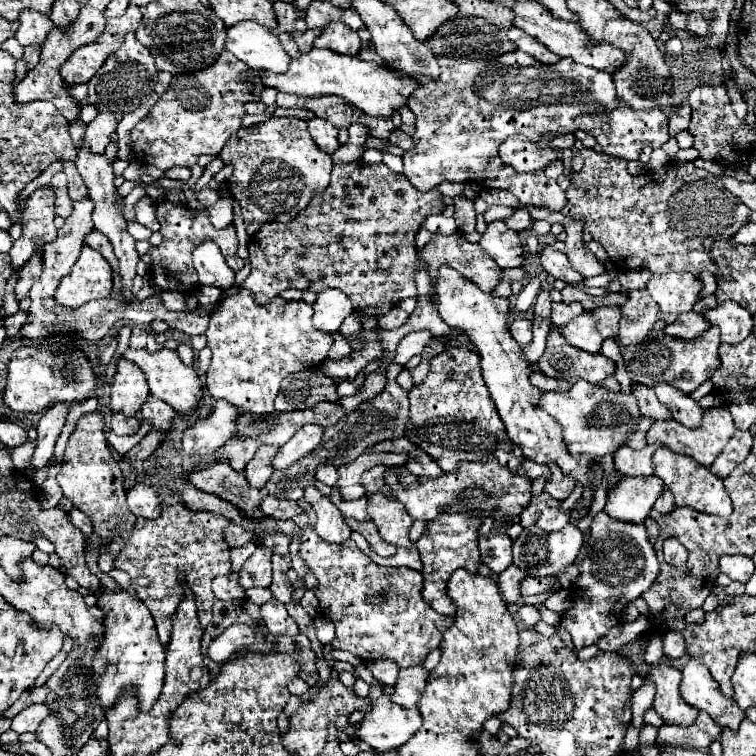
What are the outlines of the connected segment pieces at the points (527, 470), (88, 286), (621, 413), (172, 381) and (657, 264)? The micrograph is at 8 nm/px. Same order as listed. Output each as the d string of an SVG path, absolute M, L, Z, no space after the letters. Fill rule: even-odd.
M525 458L525 460L521 462L519 474L521 474L521 476L527 476L527 478L531 478L531 480L535 480L535 478L539 478L539 476L547 478L551 472L549 472L549 468L547 468L547 466L541 466L541 464L537 464L537 462L533 462L533 460Z
M87 244L81 250L73 270L63 276L57 286L57 304L77 308L97 298L107 298L113 292L113 272L109 262Z
M577 380L569 392L543 392L537 408L545 410L561 424L563 440L571 456L589 454L601 458L609 452L615 452L625 444L625 434L633 430L641 418L637 400L631 394L609 392L603 386L589 384L585 380Z
M129 348L125 354L123 354L125 360L131 360L135 362L147 382L149 382L149 388L151 388L151 394L163 402L167 402L175 412L179 414L185 414L185 412L191 412L197 402L201 400L201 380L197 376L197 372L191 368L191 366L185 366L177 354L177 350L169 350L169 348L159 348L155 352L149 352L149 350L133 350Z
M581 148L577 152L583 158L583 166L581 170L571 172L567 204L561 212L569 212L575 220L585 220L585 232L607 250L611 264L619 272L651 270L653 274L661 274L677 270L699 276L703 270L709 270L717 278L717 264L713 264L711 248L715 242L729 240L739 228L743 228L749 222L751 210L727 192L713 174L697 168L693 162L669 162L661 170L631 176L627 172L627 162L621 158L595 152L593 148Z

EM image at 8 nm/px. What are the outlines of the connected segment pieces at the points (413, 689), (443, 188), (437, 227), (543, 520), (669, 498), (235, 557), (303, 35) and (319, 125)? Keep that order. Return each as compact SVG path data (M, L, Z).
M417 664L417 666L401 668L391 700L403 708L417 708L419 698L427 688L427 682L429 682L429 670L425 666Z
M442 182L436 189L445 196L450 196L452 198L463 194L463 183L452 183L452 182Z
M431 214L431 216L427 216L427 220L425 220L423 226L429 232L439 232L439 234L453 234L457 230L455 220L453 218L447 218L443 214Z
M545 508L537 520L539 528L545 532L561 530L565 524L569 524L569 512L559 510L559 508Z
M665 488L665 492L661 492L661 496L657 498L657 502L655 502L655 506L653 506L659 514L667 514L667 512L671 512L673 508L675 508L675 504L673 504L673 494Z
M247 542L247 544L243 544L243 546L239 546L239 548L231 548L231 570L233 572L239 572L241 570L241 566L243 566L243 562L255 552L255 544L251 544L251 542Z
M305 30L305 32L291 32L291 38L295 40L295 44L299 46L301 52L309 52L313 48L313 38L317 30Z
M323 118L309 120L309 132L311 132L315 144L327 154L333 154L341 146L339 138L337 138L337 128Z

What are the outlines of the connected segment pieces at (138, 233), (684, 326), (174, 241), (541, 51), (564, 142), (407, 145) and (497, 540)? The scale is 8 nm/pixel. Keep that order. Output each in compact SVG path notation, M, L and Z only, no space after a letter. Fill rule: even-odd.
M136 221L127 223L127 231L133 236L136 241L148 240L152 231Z
M687 312L687 314L681 314L673 324L665 326L663 334L677 336L677 338L697 338L697 336L701 336L701 332L705 332L707 328L709 328L709 322L703 320L701 314L697 314L697 312Z
M161 202L157 206L157 220L161 224L161 236L163 242L159 246L151 246L149 254L151 254L151 264L153 264L153 276L155 276L155 286L159 286L161 290L177 290L181 294L193 294L199 288L199 280L191 262L191 250L201 244L203 240L211 238L213 242L217 242L217 246L221 248L221 252L225 256L233 256L237 252L237 230L233 224L217 230L213 228L207 210L201 210L197 216L191 214L191 210L187 206L175 206L173 202Z
M521 30L517 32L517 40L515 40L515 44L517 44L519 50L527 52L529 56L533 56L535 60L539 60L539 62L543 62L543 64L553 64L553 62L559 60L559 56L553 54L547 46L543 46L539 40L535 40L533 36L529 36L529 34L521 32Z
M573 134L549 136L549 140L541 140L541 144L533 144L533 140L525 140L523 136L509 136L509 140L505 140L499 148L499 156L515 170L531 172L557 160L557 150L571 148L573 142Z
M395 129L389 136L389 141L395 146L399 146L403 150L410 150L413 148L413 139L400 129Z
M491 532L479 538L479 552L485 566L489 566L495 574L501 574L507 566L513 564L511 556L511 538L501 532Z

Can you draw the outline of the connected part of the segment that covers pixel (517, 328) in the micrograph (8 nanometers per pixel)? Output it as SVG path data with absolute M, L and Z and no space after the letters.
M517 318L509 324L509 332L519 346L525 346L531 342L531 328L533 328L531 320L521 320L521 318Z

